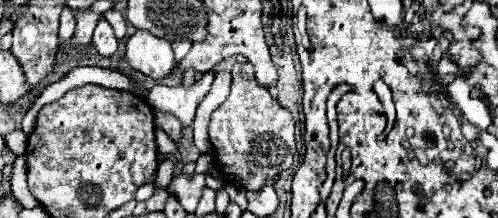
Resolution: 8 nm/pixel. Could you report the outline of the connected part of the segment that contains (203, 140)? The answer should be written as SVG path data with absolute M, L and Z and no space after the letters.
M223 70L215 74L213 86L207 92L207 96L203 98L203 102L197 108L195 114L195 122L193 122L193 130L195 130L195 146L199 148L199 152L209 152L211 144L209 144L209 136L207 136L207 124L209 124L209 116L211 112L221 106L227 96L229 96L229 88L231 88L231 72Z

